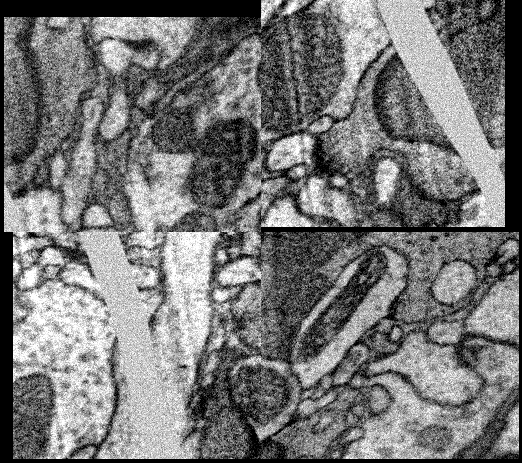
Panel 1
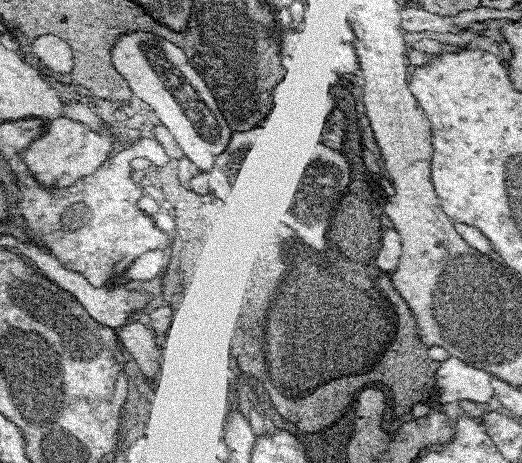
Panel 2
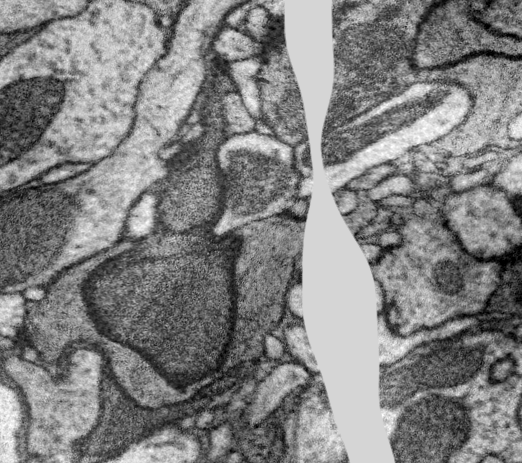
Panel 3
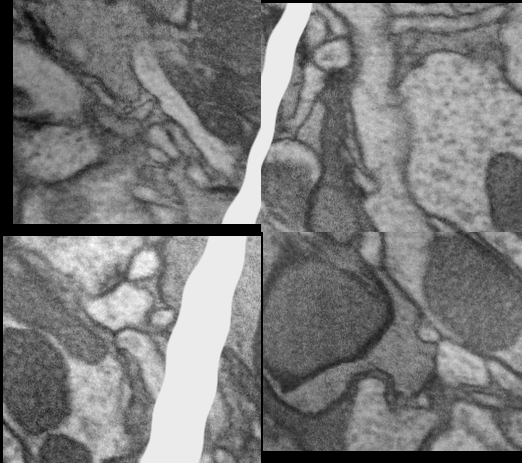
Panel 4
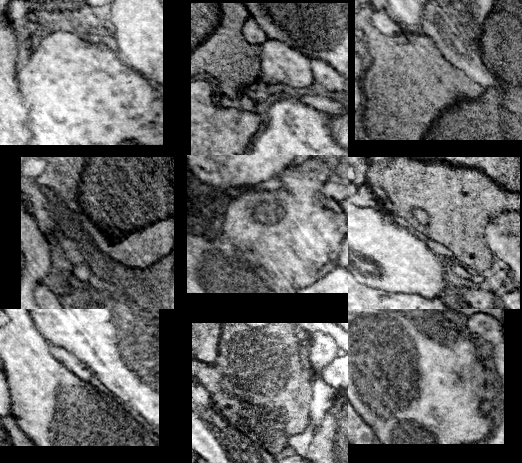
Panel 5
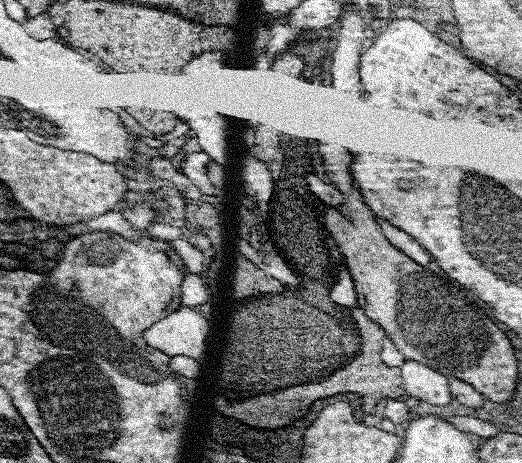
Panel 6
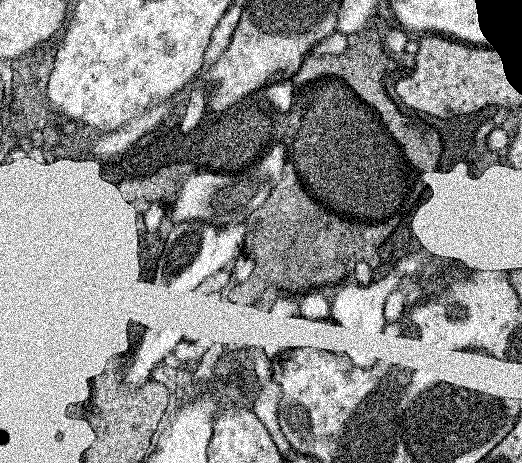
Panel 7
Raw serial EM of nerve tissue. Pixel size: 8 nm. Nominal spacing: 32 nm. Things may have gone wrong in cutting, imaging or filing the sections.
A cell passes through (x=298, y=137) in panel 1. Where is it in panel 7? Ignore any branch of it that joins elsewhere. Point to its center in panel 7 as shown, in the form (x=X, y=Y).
(x=360, y=5)

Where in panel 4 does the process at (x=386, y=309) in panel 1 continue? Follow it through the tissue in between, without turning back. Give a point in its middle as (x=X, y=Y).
(x=158, y=64)

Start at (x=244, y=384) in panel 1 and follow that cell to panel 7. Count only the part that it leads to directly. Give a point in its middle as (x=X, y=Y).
(x=220, y=199)

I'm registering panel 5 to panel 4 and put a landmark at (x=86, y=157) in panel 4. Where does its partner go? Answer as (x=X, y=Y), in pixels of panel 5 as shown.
(x=285, y=155)

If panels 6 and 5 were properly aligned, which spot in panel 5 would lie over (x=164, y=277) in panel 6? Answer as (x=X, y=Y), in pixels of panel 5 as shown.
(x=323, y=236)

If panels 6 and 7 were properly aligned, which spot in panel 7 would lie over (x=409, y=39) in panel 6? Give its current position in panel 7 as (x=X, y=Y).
(x=66, y=89)

